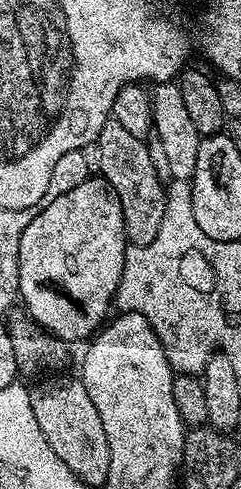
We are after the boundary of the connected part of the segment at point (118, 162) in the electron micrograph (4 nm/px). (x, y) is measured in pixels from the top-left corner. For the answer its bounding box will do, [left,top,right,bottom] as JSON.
[96,121,166,247]

